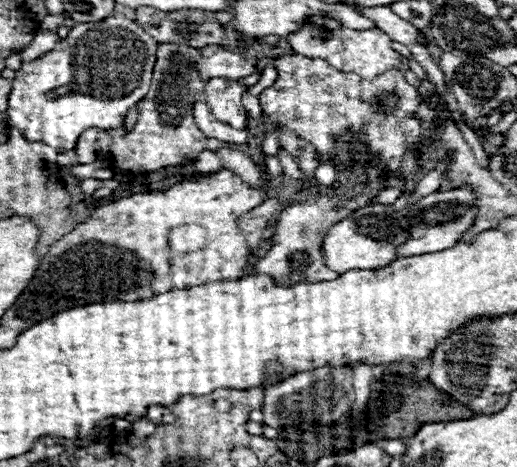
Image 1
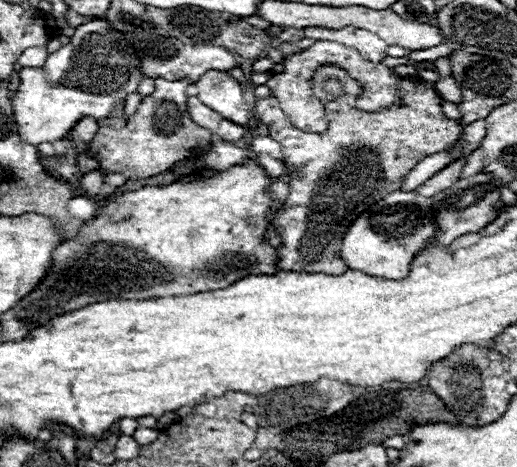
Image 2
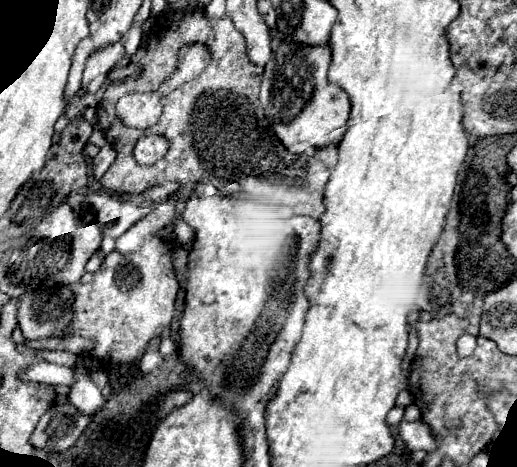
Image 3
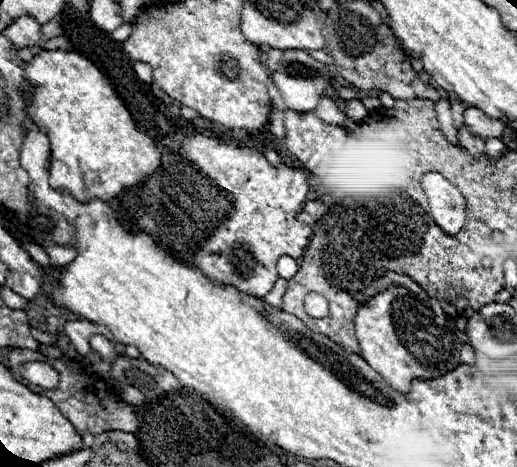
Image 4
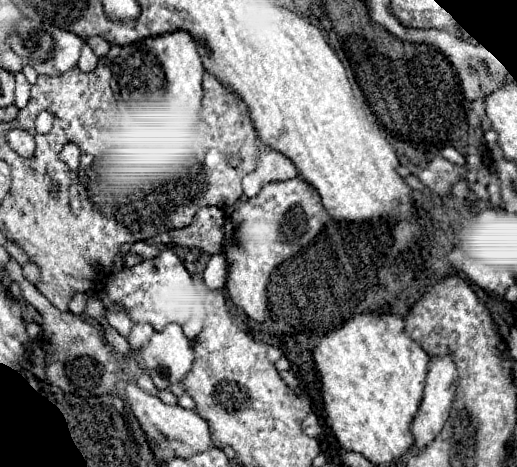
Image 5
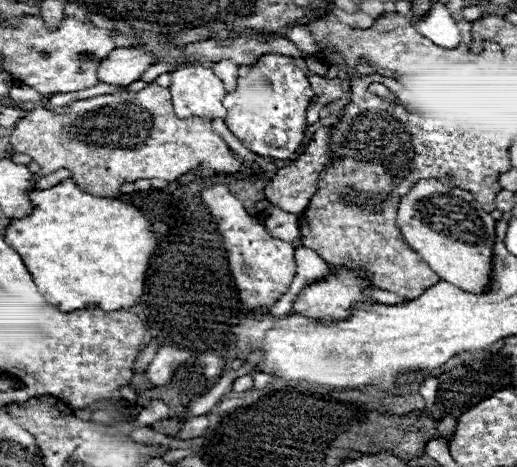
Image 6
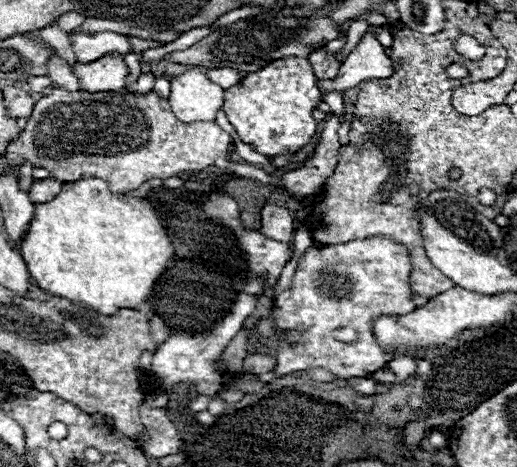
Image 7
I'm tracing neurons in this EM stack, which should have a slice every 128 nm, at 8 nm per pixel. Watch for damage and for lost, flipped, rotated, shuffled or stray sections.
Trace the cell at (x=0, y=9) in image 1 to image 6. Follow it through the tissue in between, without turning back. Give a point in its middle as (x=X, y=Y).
(x=66, y=61)

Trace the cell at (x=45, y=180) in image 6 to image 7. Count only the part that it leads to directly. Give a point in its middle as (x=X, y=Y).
(x=43, y=192)

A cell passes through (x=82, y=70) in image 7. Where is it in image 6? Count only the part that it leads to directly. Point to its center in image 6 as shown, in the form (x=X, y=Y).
(x=125, y=66)

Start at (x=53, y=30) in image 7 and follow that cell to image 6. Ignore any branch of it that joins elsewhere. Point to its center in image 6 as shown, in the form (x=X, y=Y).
(x=53, y=10)

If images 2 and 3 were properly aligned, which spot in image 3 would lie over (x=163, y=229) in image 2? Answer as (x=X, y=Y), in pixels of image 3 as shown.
(x=226, y=315)

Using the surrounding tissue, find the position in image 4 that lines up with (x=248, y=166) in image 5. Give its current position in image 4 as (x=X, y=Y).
(x=301, y=300)

